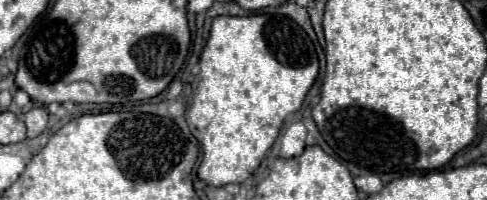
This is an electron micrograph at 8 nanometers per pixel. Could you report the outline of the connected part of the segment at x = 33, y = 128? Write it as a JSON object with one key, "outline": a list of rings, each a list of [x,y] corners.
{"outline":[[[36,107],[36,109],[28,111],[24,115],[24,123],[26,123],[26,129],[28,129],[28,137],[38,137],[48,125],[48,111],[46,111],[46,107]]]}

